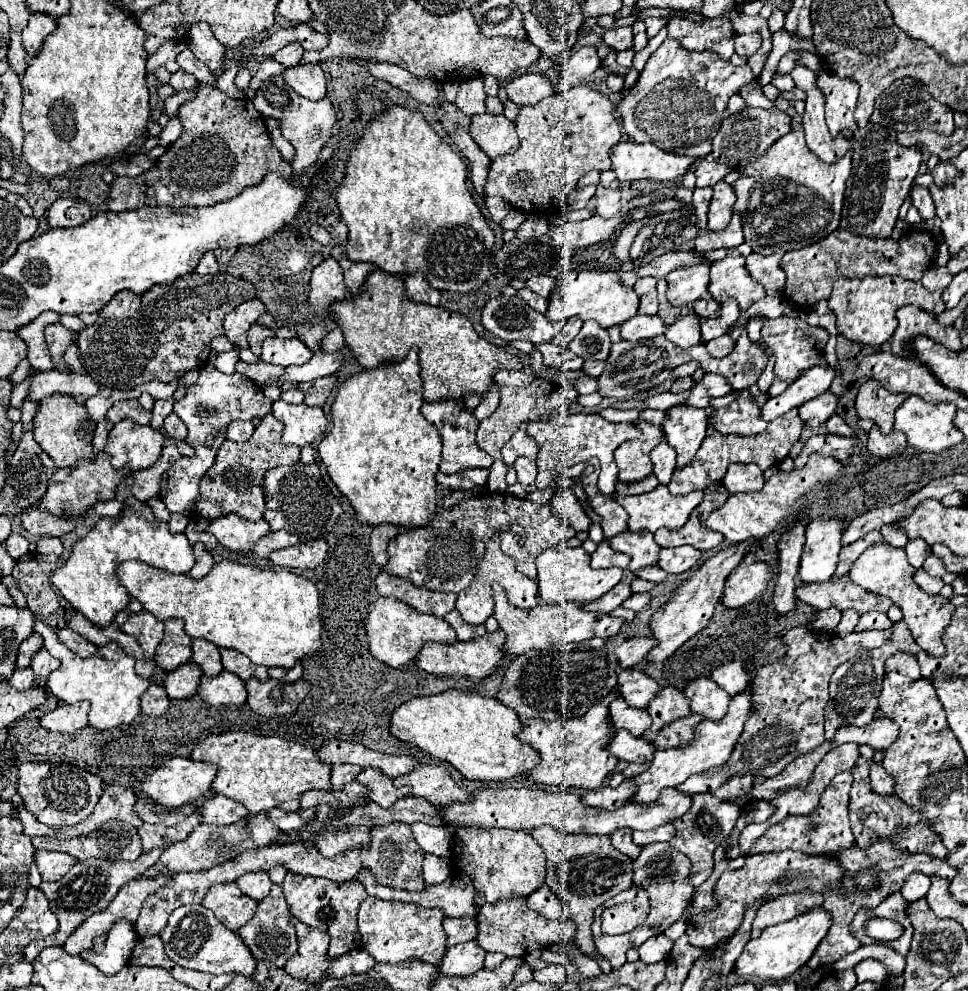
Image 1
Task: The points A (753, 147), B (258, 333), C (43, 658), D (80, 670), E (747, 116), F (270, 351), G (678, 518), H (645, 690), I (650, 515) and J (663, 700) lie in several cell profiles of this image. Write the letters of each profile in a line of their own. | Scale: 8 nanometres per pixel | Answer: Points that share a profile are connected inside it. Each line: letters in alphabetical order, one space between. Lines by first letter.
A E
B
C
D
F
G I
H
J

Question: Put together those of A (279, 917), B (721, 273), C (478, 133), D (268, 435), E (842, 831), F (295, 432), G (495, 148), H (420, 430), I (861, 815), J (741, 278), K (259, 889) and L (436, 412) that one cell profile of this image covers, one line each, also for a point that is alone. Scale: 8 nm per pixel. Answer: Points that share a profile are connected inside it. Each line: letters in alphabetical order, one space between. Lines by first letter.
A
B J
C G
D
E
F
H
I
K
L

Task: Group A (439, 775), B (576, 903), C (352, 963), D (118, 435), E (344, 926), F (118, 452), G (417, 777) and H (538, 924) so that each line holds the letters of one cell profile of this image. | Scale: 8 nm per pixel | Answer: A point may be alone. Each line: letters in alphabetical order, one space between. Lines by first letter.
A G
B
C
D F
E
H

